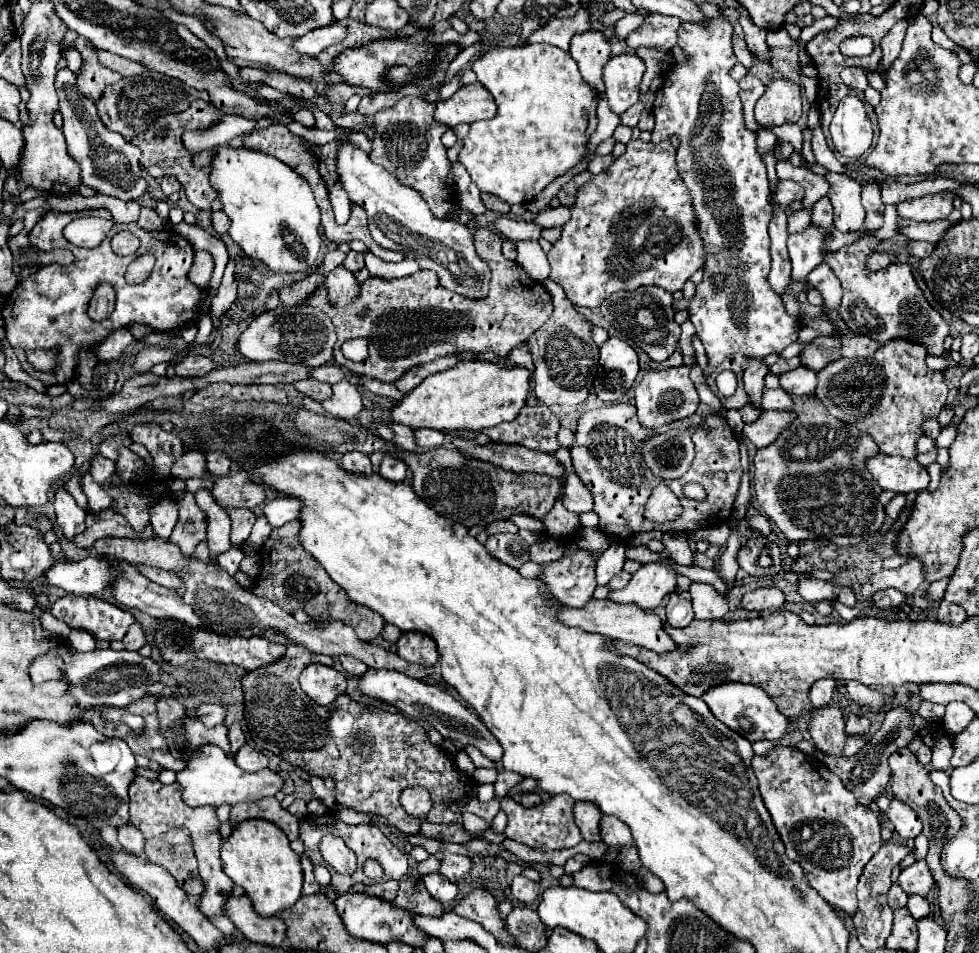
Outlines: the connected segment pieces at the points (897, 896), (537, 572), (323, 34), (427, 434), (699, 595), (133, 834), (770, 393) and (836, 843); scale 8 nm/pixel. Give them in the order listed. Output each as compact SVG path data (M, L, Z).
M892 884L892 888L888 890L888 906L890 908L900 908L900 906L906 906L906 894L904 894L904 890L900 888L900 886L896 886L896 884Z
M526 562L522 568L520 568L520 574L524 574L526 578L540 578L544 574L544 568L542 564L536 564L536 562Z
M336 22L332 26L322 26L316 30L310 30L306 36L300 36L294 40L292 48L300 54L318 56L324 48L340 42L344 38L344 24Z
M424 428L424 430L414 430L414 436L416 436L416 442L420 448L424 450L434 450L434 448L440 448L446 434L440 432L440 430L430 430L430 428Z
M694 582L690 586L692 608L698 620L722 620L728 614L728 600L720 596L714 586Z
M126 824L118 828L118 842L122 848L134 852L134 854L144 854L144 834L140 830L136 830L136 826Z
M764 388L760 408L764 408L764 410L786 410L790 406L792 406L792 400L782 388L778 388L778 390Z
M774 744L764 756L752 758L762 800L792 860L802 862L818 894L848 916L856 914L856 884L868 860L882 846L878 816L856 802L854 794L824 764L796 748Z

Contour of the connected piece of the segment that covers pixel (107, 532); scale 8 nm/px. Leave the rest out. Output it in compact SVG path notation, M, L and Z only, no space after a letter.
M106 508L102 512L96 514L88 514L86 516L86 530L82 534L78 534L72 544L80 546L80 548L90 548L92 542L96 542L96 538L104 538L104 536L118 536L118 538L152 538L152 528L144 530L144 534L136 534L128 522L124 522L124 518L120 518L120 514L116 514L114 510Z

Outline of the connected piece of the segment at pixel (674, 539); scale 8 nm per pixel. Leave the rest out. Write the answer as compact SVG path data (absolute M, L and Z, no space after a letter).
M666 532L662 536L662 544L666 548L666 552L680 564L680 566L690 566L692 564L692 552L690 552L690 544L686 540L686 534L680 532Z

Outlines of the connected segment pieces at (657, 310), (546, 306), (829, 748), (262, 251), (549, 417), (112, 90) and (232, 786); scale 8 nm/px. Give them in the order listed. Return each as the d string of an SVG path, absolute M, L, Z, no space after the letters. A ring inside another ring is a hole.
M640 286L634 292L616 292L606 298L600 306L604 320L610 324L610 336L624 340L626 344L636 344L644 350L650 360L664 362L674 352L674 346L680 338L680 326L674 322L674 308L672 308L672 294L660 290L656 286Z
M488 228L474 232L476 252L492 270L490 292L482 300L462 298L462 294L446 290L432 270L420 270L398 280L368 278L360 286L360 296L344 310L330 308L326 290L320 286L308 304L324 310L336 326L338 342L334 346L334 360L354 374L364 374L380 382L396 382L412 366L440 356L456 356L462 352L494 352L506 356L512 348L526 342L550 318L554 306L540 282L532 280L518 262L502 256L502 240L498 232ZM360 310L366 310L366 314L360 316ZM350 338L368 340L370 354L364 362L352 362L342 356L340 346Z
M822 706L810 710L810 726L808 732L818 750L830 756L842 756L842 746L846 742L844 734L844 718L838 706Z
M218 146L216 152L218 154L216 154L216 160L212 162L210 182L212 186L216 186L218 198L222 202L222 210L232 220L228 230L232 240L246 252L246 256L250 256L252 260L260 260L272 272L290 274L290 272L310 270L314 266L314 260L318 260L322 234L320 234L320 208L314 200L314 194L308 182L278 158L266 156L254 150Z
M526 404L510 424L500 424L496 428L484 430L484 434L488 434L492 442L520 444L530 450L554 454L560 448L560 442L556 438L558 428L560 420L546 404Z
M144 72L140 76L122 78L120 82L106 86L102 98L96 102L96 108L108 130L118 132L124 138L134 138L138 134L144 134L156 118L166 116L166 114L184 112L190 106L190 102L196 98L210 102L210 98L208 98L208 94L204 94L204 90L192 90L192 88L184 86L178 78L170 78L170 76L164 76L158 72Z
M204 746L196 758L188 758L188 766L176 774L178 782L184 788L184 802L192 808L198 806L212 806L220 808L222 804L238 804L238 802L258 802L262 798L274 796L284 788L284 780L280 774L272 770L260 770L260 772L244 772L234 764L234 758L224 754L218 746Z

